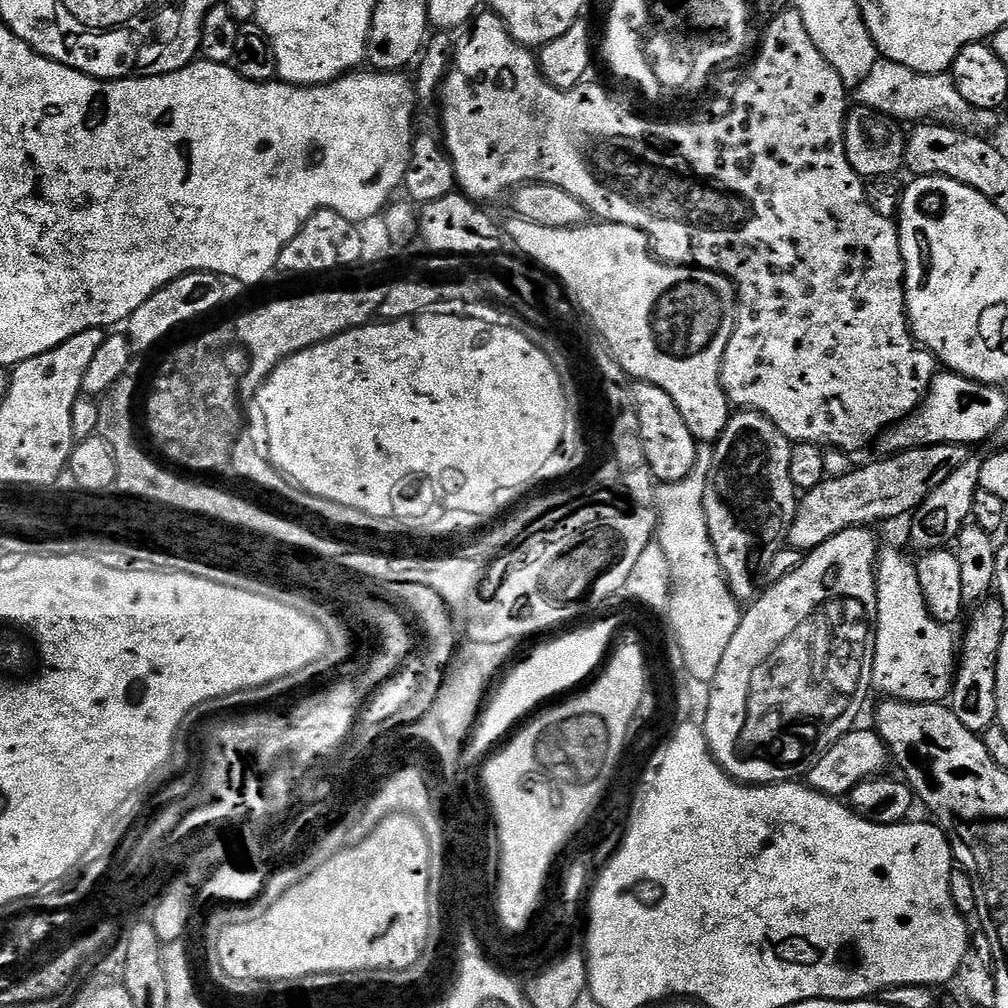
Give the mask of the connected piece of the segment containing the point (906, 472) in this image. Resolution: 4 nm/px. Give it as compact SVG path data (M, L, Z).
M938 444L922 446L899 452L893 456L885 455L884 460L872 460L869 464L853 467L851 472L841 476L829 476L818 486L799 497L794 520L788 531L787 543L797 548L801 554L807 554L812 549L822 546L822 542L830 542L834 534L842 534L842 530L876 526L879 520L896 520L899 516L907 517L915 512L922 501L938 488L954 472L962 462L966 462L970 453L967 444Z

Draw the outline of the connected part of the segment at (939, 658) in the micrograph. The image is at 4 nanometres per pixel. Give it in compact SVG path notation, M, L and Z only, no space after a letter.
M888 548L879 553L876 557L876 635L872 646L872 659L870 661L870 684L874 689L877 688L881 697L889 700L905 700L911 704L938 704L949 695L954 675L954 640L952 644L953 629L946 624L940 624L930 614L926 602L922 598L922 586L918 586L918 574L916 565L910 559L907 560L896 548Z

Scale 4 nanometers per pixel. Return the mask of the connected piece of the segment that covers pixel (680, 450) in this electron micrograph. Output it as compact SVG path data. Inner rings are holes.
M637 380L631 385L632 408L638 414L638 426L642 430L642 450L644 464L657 481L669 484L678 482L694 468L698 455L698 441L690 434L686 426L686 418L678 414L678 406L674 406L674 398L666 394L666 390L658 390L645 380Z

